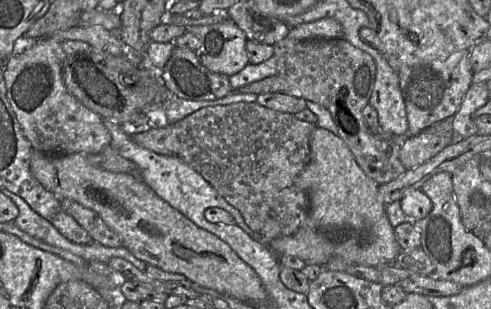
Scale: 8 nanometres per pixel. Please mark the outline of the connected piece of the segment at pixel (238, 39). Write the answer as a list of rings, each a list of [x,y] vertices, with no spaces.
[[[223,20],[211,25],[186,27],[199,39],[195,53],[209,70],[231,77],[249,64],[246,50],[247,37],[232,20]]]

